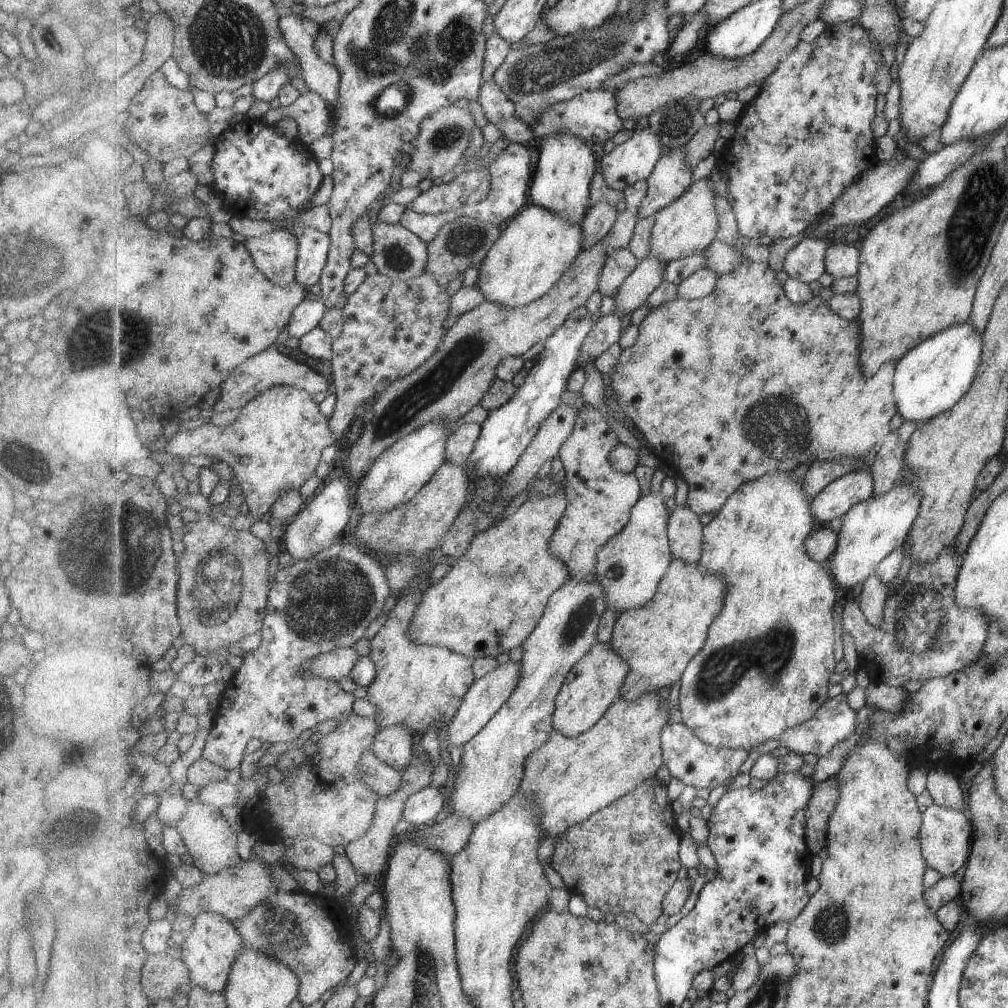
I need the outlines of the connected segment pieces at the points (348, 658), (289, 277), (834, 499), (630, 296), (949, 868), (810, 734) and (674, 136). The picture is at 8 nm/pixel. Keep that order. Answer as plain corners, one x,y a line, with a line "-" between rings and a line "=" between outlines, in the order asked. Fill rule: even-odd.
339,647
305,662
305,670
302,671
302,674
337,681
344,676
349,676
359,661
360,656
352,647
=
282,226
274,228
259,238
245,240
247,250
252,254
257,268
260,268
279,286
296,282
299,240
=
853,470
826,486
812,500
812,515
818,525
842,519
855,505
874,496
871,470
=
653,255
640,261
639,266
621,287
620,293
614,296
616,301
614,312
621,319
647,304
652,292
664,281
666,266
660,258
=
932,804
923,812
924,822
920,832
920,841
925,860
932,869
937,869
944,877
952,877
972,852
974,824
966,811
940,807
=
841,693
832,699
825,701
825,704
818,710
818,714
801,726
788,728
779,738
781,746
785,746
797,754
812,754
822,757
829,754
833,747
839,742
849,738
857,730
859,718
858,711
853,710
847,704
847,694
=
689,98
677,102
667,103
657,109
648,119
649,126
655,131
666,150
685,148
686,144
700,131
705,128
705,115
699,112
697,99

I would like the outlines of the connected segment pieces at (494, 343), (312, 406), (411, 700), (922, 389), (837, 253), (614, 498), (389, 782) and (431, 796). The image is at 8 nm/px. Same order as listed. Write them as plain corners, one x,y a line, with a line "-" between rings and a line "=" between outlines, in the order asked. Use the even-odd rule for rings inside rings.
603,240
593,248
585,248
573,266
547,293
526,307
512,308
486,300
481,306
460,316
444,341
427,362
411,374
396,380
372,401
373,418
364,424
362,434
351,446
346,474
352,480
361,480
382,454
405,436
419,430
427,422
445,420
450,426
461,420
469,410
480,405
498,377
497,367
507,357
523,356
535,344
546,342
565,324
579,307
600,288
601,272
607,264
609,252
=
273,386
271,390
259,394
251,402
247,402
247,406
243,406
237,418
229,426
216,427
209,421
200,428
183,429
167,442
164,450
183,459
202,455
213,456
225,461
235,472
241,492
250,509
250,515
257,521
272,509
283,491
299,490
303,482
307,482
315,474
315,470
321,462
321,452
327,446
335,445
336,440
336,435
333,434
330,426
330,418
319,410
319,404
313,400
310,392
291,386
=
424,587
411,588
396,597
388,618
370,641
369,656
376,664
376,677
368,686
365,698
378,708
376,721
381,728
402,723
427,732
438,722
438,732
457,716
465,695
476,682
474,658
466,657
445,647
422,645
408,636
413,615
423,595
=
972,323
950,326
910,350
896,366
894,394
897,410
905,421
918,425
951,410
968,392
984,354
984,334
=
832,244
826,252
826,272
834,279
855,277
861,264
861,251
849,244
=
585,403
577,417
573,434
560,450
559,457
566,470
569,504
552,536
550,550
555,558
561,559
568,566
573,579
597,582
600,550
629,524
632,508
642,497
637,476
619,472
611,464
611,452
619,444
619,438
609,428
603,414
=
372,750
360,760
360,772
362,779
383,798
397,793
403,784
402,772
379,760
=
424,788
414,794
407,802
404,810
404,820
423,828
444,816
445,796
441,788

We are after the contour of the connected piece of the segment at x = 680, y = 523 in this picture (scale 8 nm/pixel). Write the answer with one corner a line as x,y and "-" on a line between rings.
677,506
670,516
668,527
674,558
684,560
689,565
697,565
704,547
704,525
701,524
701,516
688,506

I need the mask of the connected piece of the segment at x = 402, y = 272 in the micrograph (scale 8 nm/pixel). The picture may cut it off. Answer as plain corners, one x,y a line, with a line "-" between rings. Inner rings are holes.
375,221
373,226
373,234
375,248
373,248
373,256
371,262
378,269
378,272
389,276
393,280
409,280
421,276
427,270
429,253
428,243
401,223
387,224
381,221

